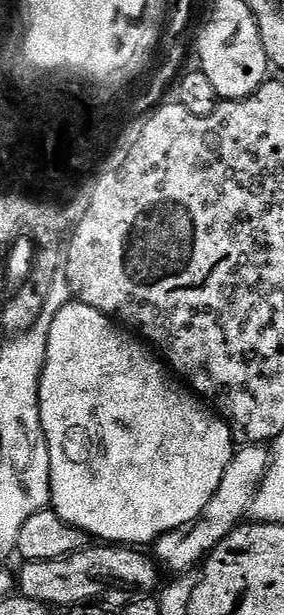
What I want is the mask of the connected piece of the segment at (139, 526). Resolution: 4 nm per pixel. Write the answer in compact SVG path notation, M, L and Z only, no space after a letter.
M71 301L63 305L63 309L55 313L55 321L51 321L51 333L47 337L47 357L45 367L41 371L39 406L41 406L43 433L47 437L51 457L52 510L56 511L63 521L85 532L86 536L93 538L94 535L97 538L94 540L104 541L109 545L153 543L160 535L169 535L177 530L180 532L196 523L207 509L208 503L215 497L224 471L235 454L233 430L225 424L225 420L210 410L192 390L182 386L167 370L166 364L140 338L134 337L128 330L118 326L108 315L104 315L99 309L86 303Z

